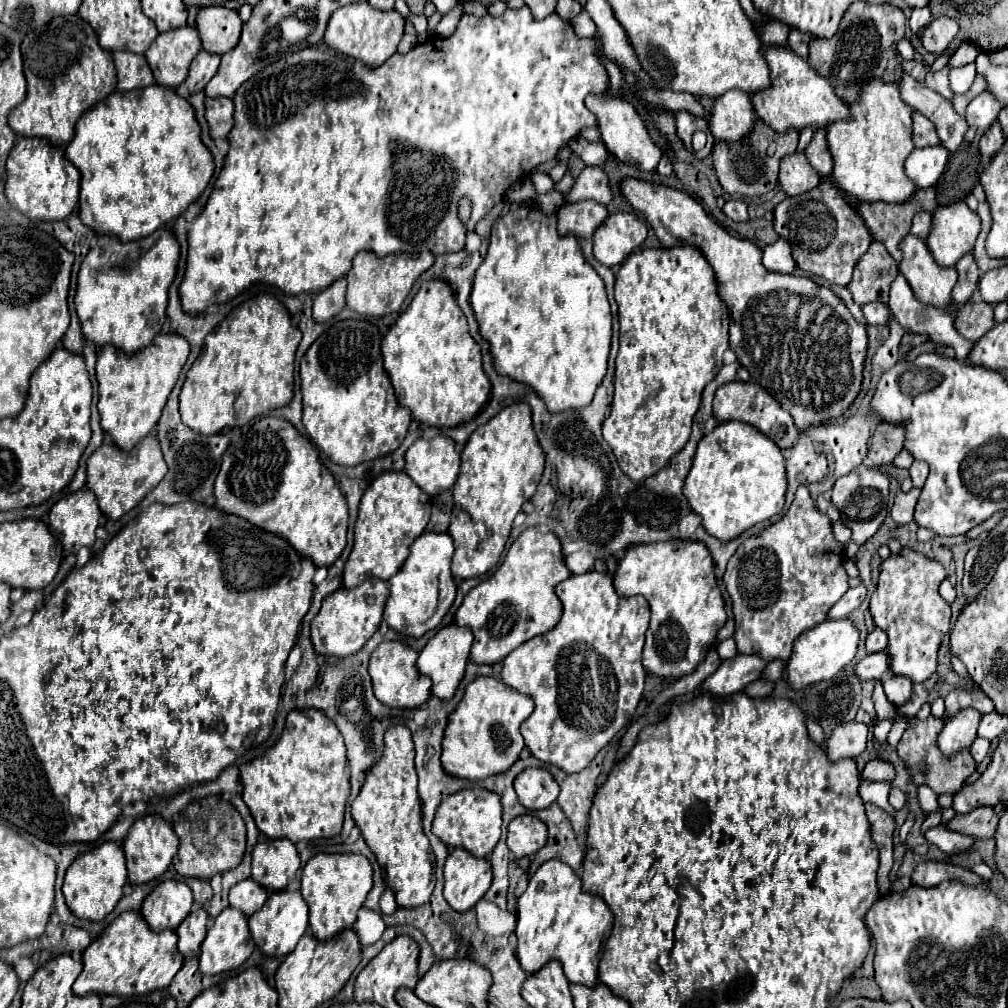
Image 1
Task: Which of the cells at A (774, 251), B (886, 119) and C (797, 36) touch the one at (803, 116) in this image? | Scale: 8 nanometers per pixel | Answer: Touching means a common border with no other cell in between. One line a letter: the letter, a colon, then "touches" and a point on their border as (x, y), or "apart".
A: apart
B: touches (842, 120)
C: touches (796, 53)

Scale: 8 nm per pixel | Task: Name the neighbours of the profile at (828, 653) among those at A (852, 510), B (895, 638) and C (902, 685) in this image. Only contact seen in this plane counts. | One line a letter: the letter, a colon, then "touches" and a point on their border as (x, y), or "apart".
A: apart
B: apart
C: apart

